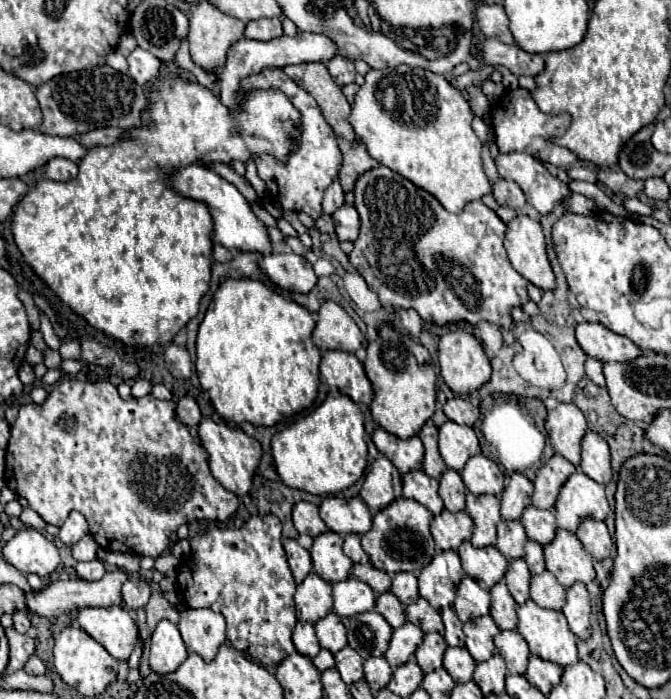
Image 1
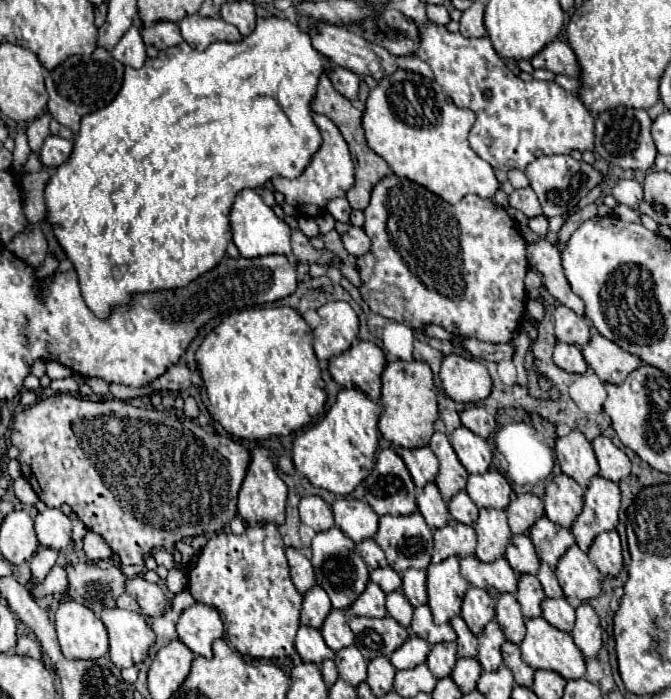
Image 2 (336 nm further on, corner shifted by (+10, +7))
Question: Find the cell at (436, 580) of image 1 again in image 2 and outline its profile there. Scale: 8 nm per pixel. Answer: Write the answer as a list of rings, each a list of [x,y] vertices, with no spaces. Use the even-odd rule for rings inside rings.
[[[451,556],[439,564],[429,564],[427,568],[427,594],[435,624],[445,624],[461,610],[463,594],[469,582],[459,572],[459,558]]]

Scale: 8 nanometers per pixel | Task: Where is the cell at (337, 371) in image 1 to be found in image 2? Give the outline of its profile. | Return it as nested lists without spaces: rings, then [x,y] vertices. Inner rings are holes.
[[[357,340],[349,350],[329,360],[331,378],[343,388],[355,388],[365,392],[373,402],[381,398],[381,372],[385,368],[385,356],[373,342]]]

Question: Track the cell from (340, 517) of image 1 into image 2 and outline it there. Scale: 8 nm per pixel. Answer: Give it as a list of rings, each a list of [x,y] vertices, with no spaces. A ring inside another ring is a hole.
[[[339,498],[331,504],[331,510],[335,516],[335,526],[339,526],[353,542],[361,542],[375,536],[379,516],[367,502]]]

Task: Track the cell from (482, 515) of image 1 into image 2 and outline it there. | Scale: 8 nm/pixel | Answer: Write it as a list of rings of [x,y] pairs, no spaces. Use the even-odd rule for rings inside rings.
[[[481,508],[473,528],[477,532],[475,556],[481,562],[493,562],[505,554],[505,544],[509,544],[511,536],[505,520],[505,510]]]

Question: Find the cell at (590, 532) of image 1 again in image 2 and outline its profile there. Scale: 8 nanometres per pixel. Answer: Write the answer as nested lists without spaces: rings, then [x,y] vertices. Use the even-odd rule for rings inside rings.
[[[615,530],[611,532],[601,532],[589,552],[587,552],[589,560],[593,560],[593,564],[607,576],[617,576],[621,566],[623,566],[623,550],[621,550],[621,540],[619,534]]]

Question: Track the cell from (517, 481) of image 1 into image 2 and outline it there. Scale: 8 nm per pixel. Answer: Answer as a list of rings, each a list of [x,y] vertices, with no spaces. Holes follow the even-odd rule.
[[[531,492],[519,494],[519,496],[513,496],[505,512],[513,534],[529,534],[533,520],[537,520],[537,516],[543,516],[543,504],[541,504],[541,498],[537,498]]]

